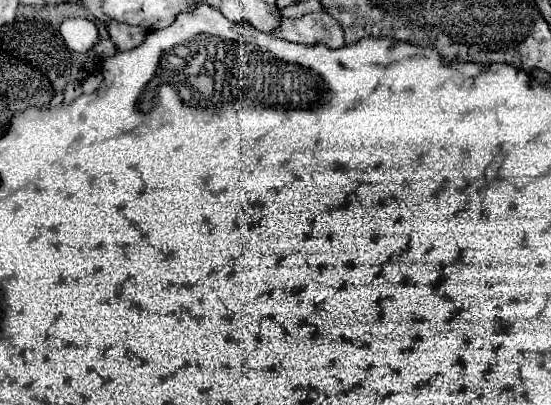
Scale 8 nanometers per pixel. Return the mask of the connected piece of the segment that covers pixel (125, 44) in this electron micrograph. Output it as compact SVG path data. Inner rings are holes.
M110 20L110 26L108 26L108 34L110 34L110 40L114 42L116 50L122 52L122 50L132 50L134 46L142 44L142 40L146 38L146 30L144 28L138 28L138 26L124 26L124 24L116 24L116 20Z

